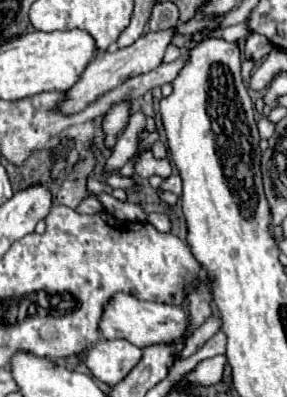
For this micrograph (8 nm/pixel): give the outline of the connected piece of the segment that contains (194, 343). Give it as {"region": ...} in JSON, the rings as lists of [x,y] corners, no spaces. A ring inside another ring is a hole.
{"region":[[[218,314],[210,316],[210,318],[186,340],[186,346],[184,346],[184,350],[180,352],[178,358],[188,358],[188,356],[192,356],[192,354],[194,354],[206,340],[210,340],[220,328],[222,328],[222,318],[220,318]]]}

